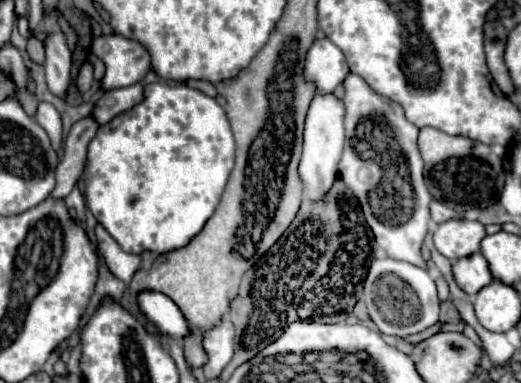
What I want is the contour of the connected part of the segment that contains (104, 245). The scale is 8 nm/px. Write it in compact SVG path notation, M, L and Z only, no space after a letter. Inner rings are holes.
M102 225L96 227L96 237L98 237L100 253L104 255L106 265L112 271L112 275L118 277L124 283L130 283L132 275L140 269L142 257L140 255L134 255L134 253L122 251L122 247L114 241L114 237Z

